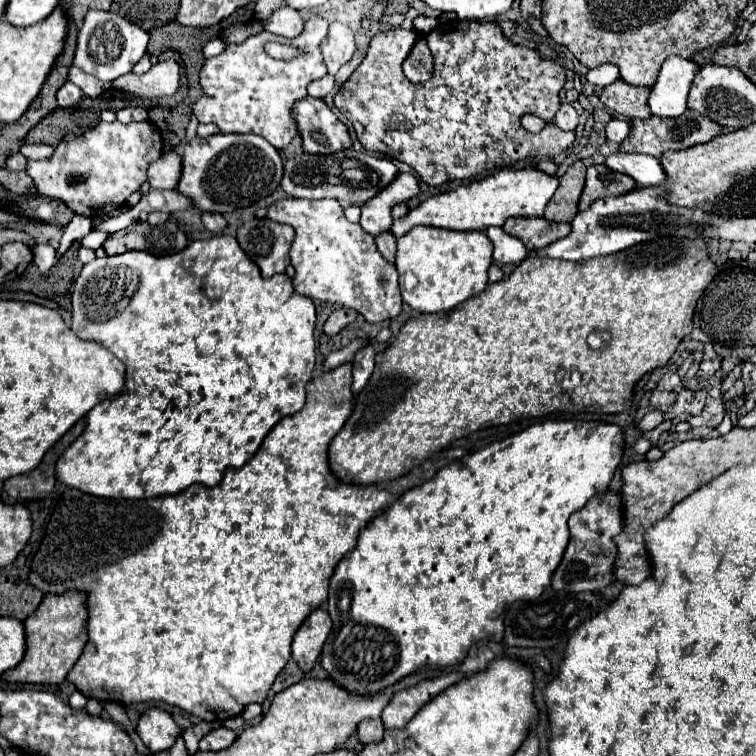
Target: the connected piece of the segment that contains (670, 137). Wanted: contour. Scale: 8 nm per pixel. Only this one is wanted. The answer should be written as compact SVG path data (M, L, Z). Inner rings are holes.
M686 110L678 118L666 118L666 120L662 120L658 116L650 116L648 120L630 120L630 134L620 144L620 152L644 152L644 154L660 158L662 152L666 152L666 150L684 150L694 144L710 142L718 134L722 134L722 126L714 124L714 120L702 116L700 112Z

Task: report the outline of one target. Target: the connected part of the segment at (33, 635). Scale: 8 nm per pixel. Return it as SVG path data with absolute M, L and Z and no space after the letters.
M68 590L64 594L46 594L38 610L24 622L26 658L14 670L2 674L2 680L32 682L32 684L60 684L88 642L86 600L88 594L82 590Z

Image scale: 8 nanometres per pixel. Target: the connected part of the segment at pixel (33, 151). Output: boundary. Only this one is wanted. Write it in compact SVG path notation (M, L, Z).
M24 144L22 148L20 148L20 152L28 158L28 160L40 160L40 158L48 158L48 156L52 156L52 152L54 152L54 148L52 146L34 146L34 144Z

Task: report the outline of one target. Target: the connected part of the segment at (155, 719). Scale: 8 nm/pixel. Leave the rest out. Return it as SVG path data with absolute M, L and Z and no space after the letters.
M148 708L140 716L136 732L138 732L140 740L144 742L144 746L152 754L156 754L156 752L168 750L174 744L176 736L180 734L180 728L166 710Z

